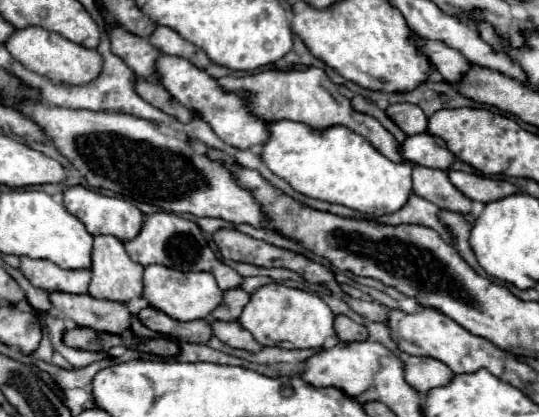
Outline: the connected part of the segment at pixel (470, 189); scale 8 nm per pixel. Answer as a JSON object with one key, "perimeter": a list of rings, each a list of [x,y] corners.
{"perimeter":[[[450,171],[448,177],[468,199],[480,201],[484,205],[518,193],[516,185],[502,179],[488,179],[488,177],[464,173],[464,171]]]}

